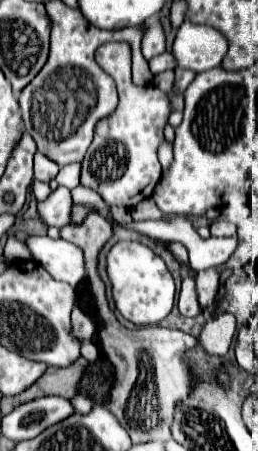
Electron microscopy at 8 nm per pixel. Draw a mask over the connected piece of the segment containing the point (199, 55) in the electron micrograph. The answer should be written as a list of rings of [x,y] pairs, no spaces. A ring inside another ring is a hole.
[[[183,23],[177,31],[171,53],[177,69],[191,69],[195,73],[209,71],[225,57],[225,37],[211,27]]]

